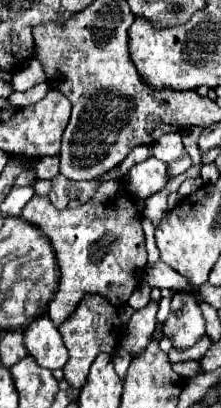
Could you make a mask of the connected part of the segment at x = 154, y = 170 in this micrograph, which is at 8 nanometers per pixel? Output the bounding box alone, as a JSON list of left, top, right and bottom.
[124,158,172,198]

